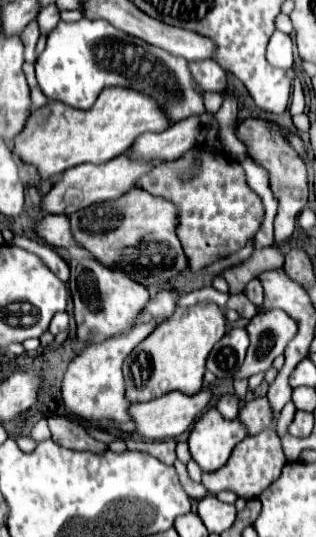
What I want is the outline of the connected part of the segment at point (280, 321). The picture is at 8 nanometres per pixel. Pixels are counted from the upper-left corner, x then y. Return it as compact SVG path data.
M270 310L254 316L246 330L250 336L250 346L246 360L240 372L236 372L238 376L234 380L248 380L254 374L266 372L274 358L284 352L288 340L294 338L296 322L292 322L282 310Z

